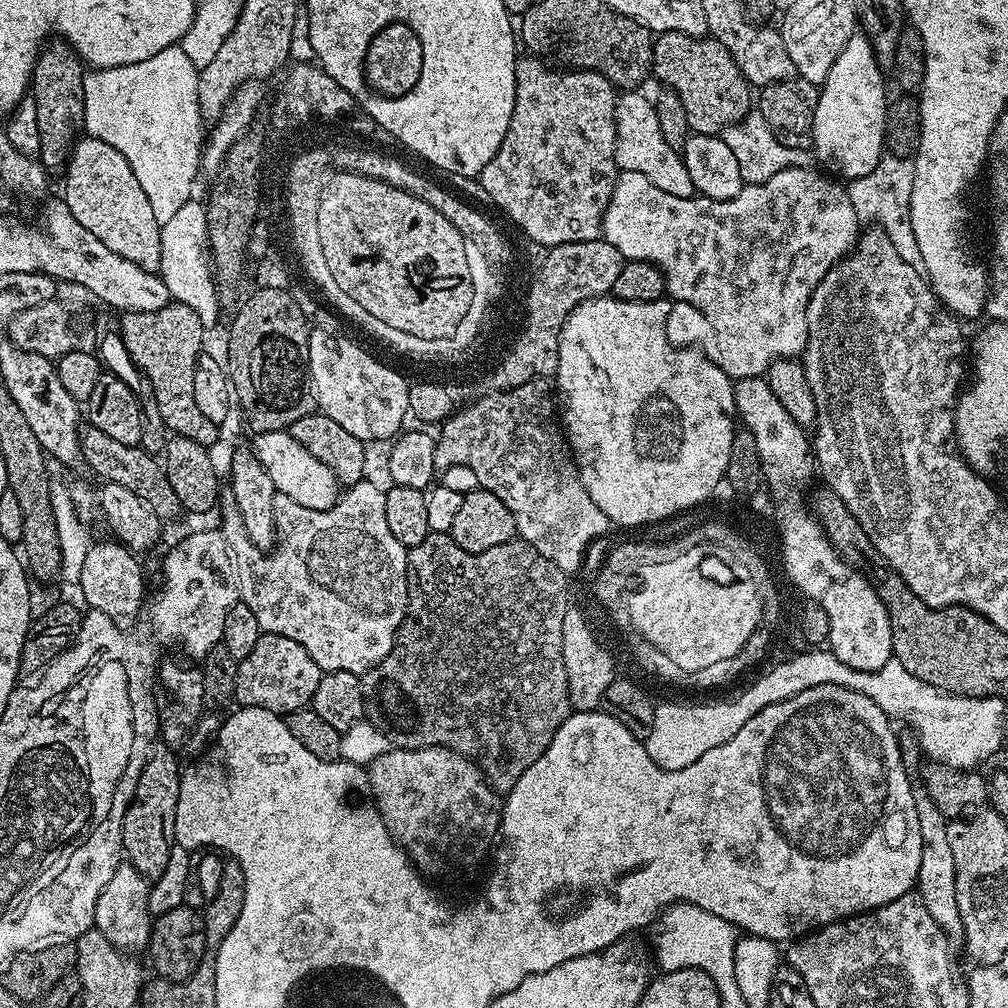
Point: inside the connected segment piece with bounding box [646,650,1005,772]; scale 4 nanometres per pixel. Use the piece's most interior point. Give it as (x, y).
(958, 731)

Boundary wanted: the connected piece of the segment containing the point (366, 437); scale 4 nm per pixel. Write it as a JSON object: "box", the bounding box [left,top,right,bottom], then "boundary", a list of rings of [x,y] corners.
{"box":[308,328,410,442],"boundary":[[[312,328],[308,333],[308,374],[310,377],[310,383],[312,385],[312,394],[314,397],[314,404],[319,411],[323,412],[325,416],[334,418],[334,422],[338,422],[338,426],[343,426],[345,430],[350,434],[354,434],[354,438],[365,442],[371,442],[371,440],[385,440],[385,442],[391,441],[393,437],[397,435],[405,427],[404,419],[409,419],[410,413],[408,411],[408,389],[410,387],[409,381],[404,381],[398,373],[392,368],[387,368],[380,360],[375,360],[366,349],[360,344],[355,344],[352,340],[347,340],[344,334],[326,333],[324,330],[318,328]]]}

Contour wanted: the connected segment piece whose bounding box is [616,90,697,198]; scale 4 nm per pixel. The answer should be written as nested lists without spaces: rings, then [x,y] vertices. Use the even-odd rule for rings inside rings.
[[[624,90],[616,98],[616,167],[620,172],[633,172],[634,174],[646,174],[658,190],[666,190],[666,194],[674,194],[674,198],[690,198],[697,195],[694,182],[690,182],[690,174],[684,165],[684,157],[677,149],[662,138],[662,129],[658,126],[658,114],[655,103],[643,96],[640,90]]]

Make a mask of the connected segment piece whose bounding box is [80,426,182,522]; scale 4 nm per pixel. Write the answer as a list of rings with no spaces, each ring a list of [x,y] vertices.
[[[91,426],[85,427],[80,434],[80,454],[83,463],[88,463],[89,468],[105,484],[117,484],[126,490],[134,490],[150,510],[161,522],[168,522],[176,515],[181,515],[182,509],[178,502],[178,494],[174,494],[174,486],[170,486],[170,478],[164,472],[164,465],[153,453],[145,452],[139,446],[126,446],[126,442],[118,442],[102,434],[102,430]]]

